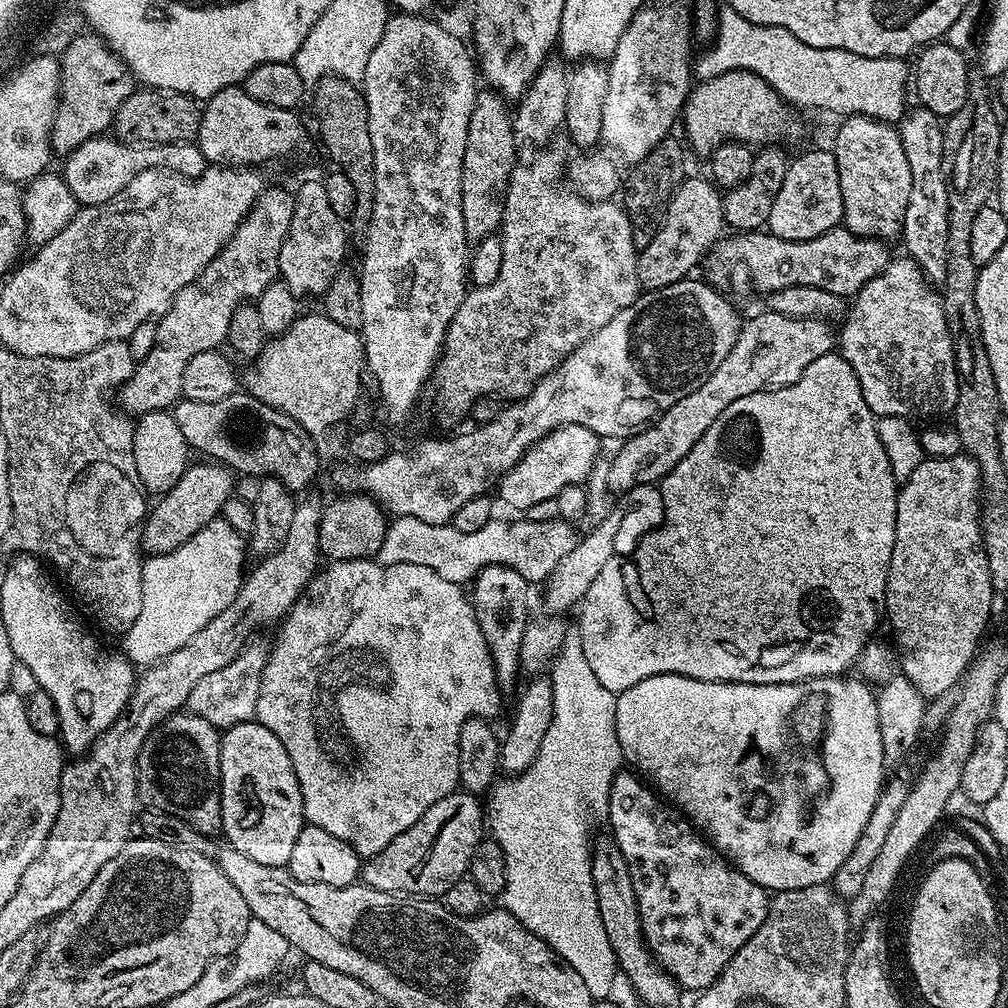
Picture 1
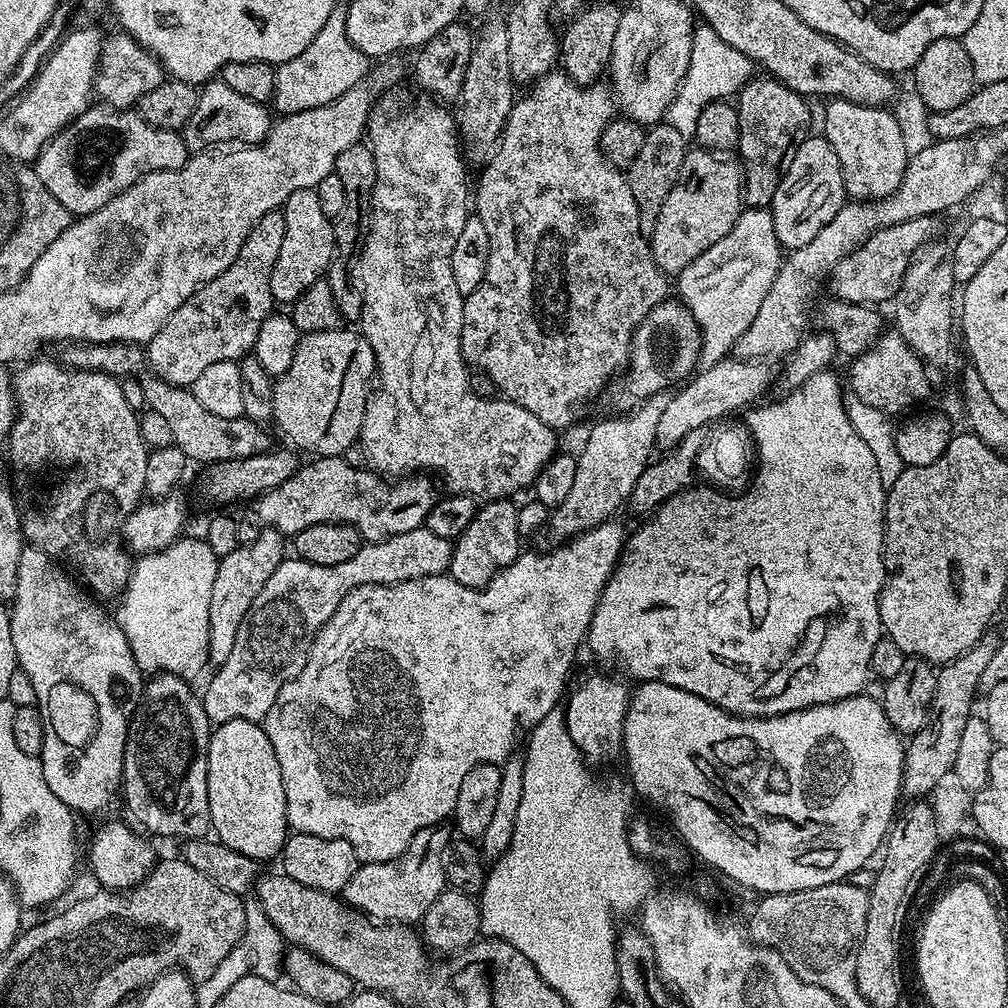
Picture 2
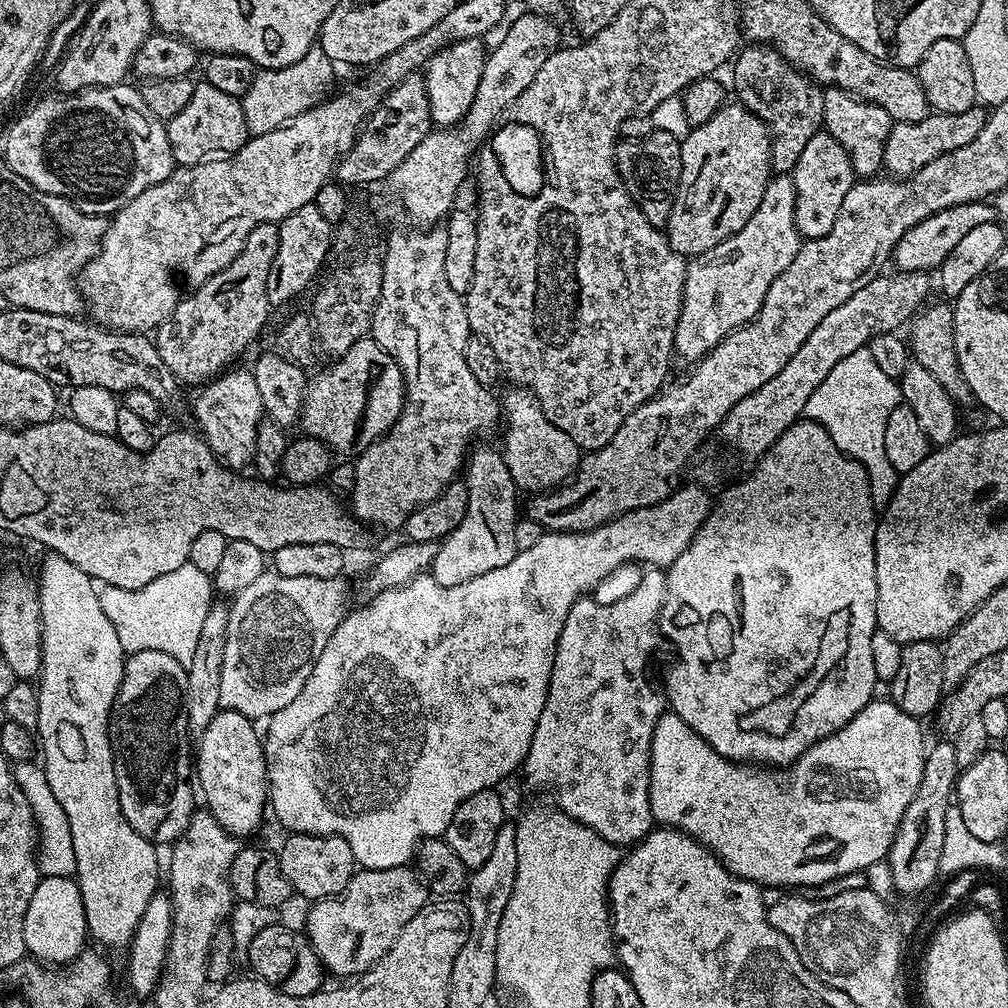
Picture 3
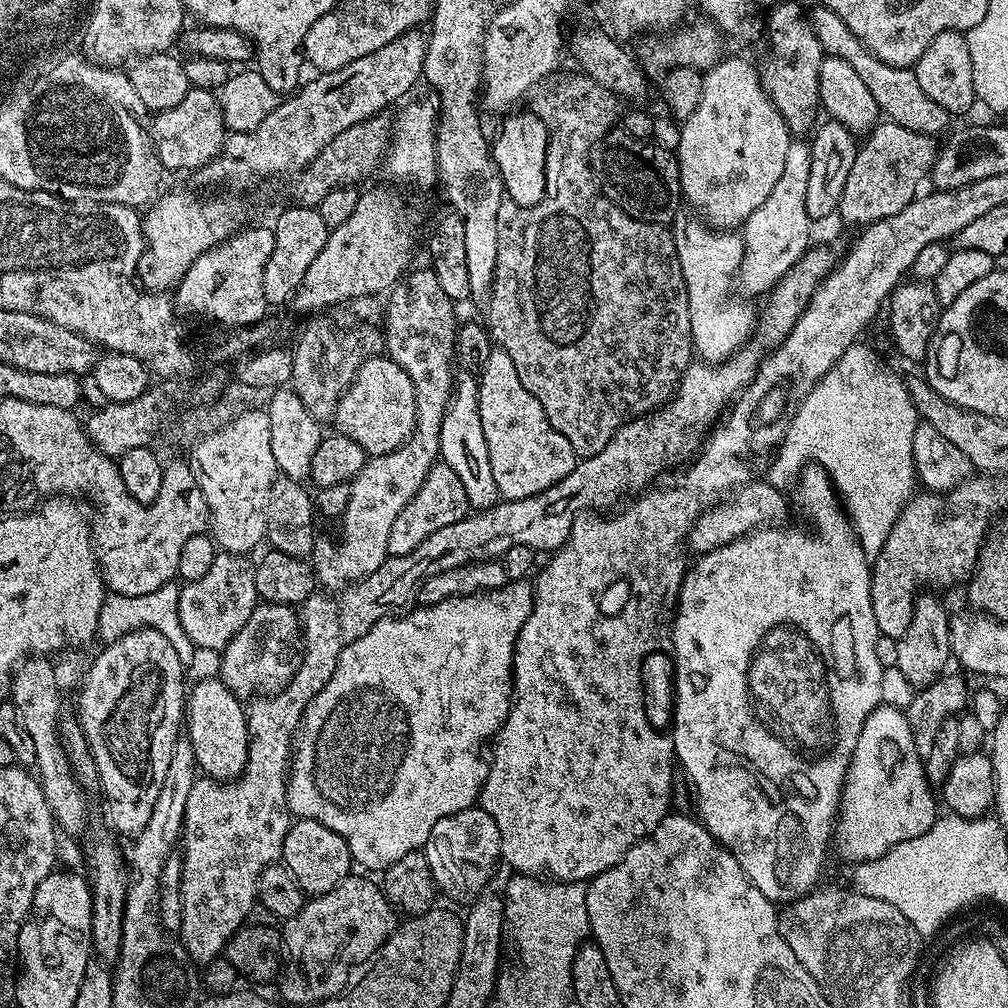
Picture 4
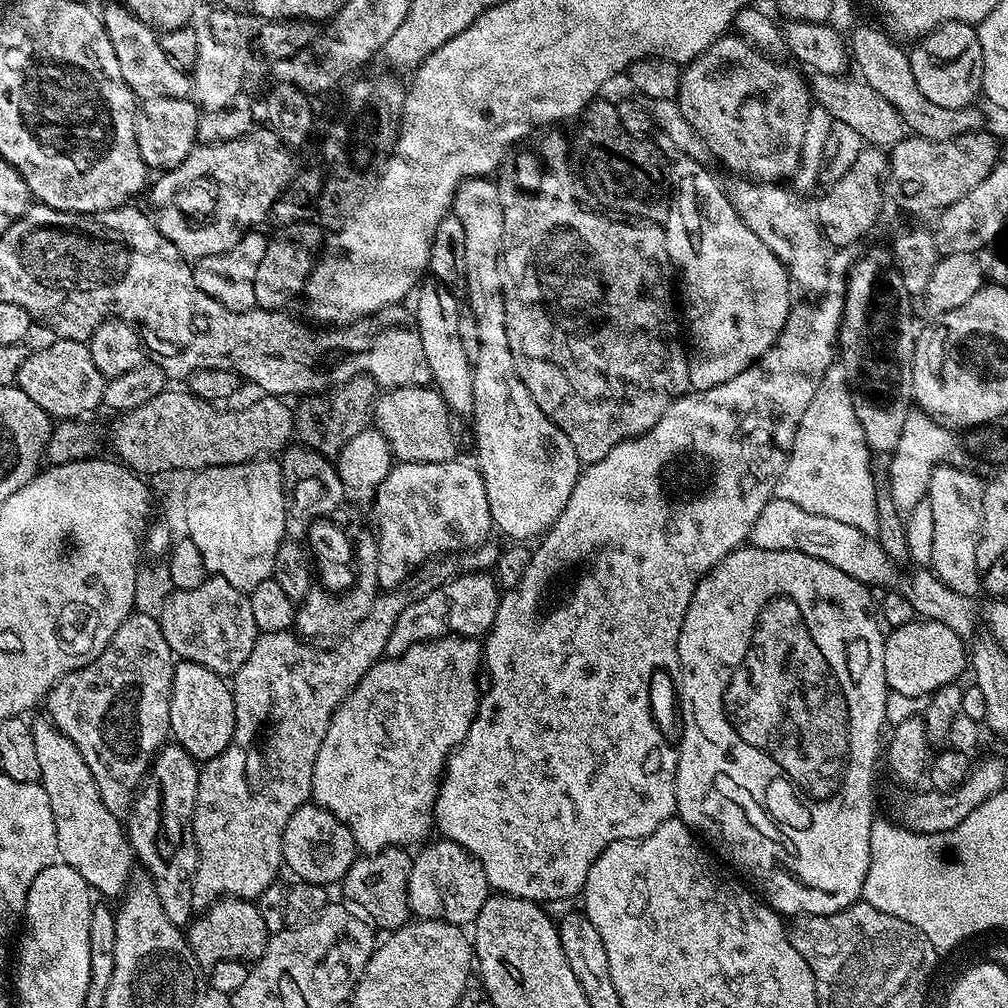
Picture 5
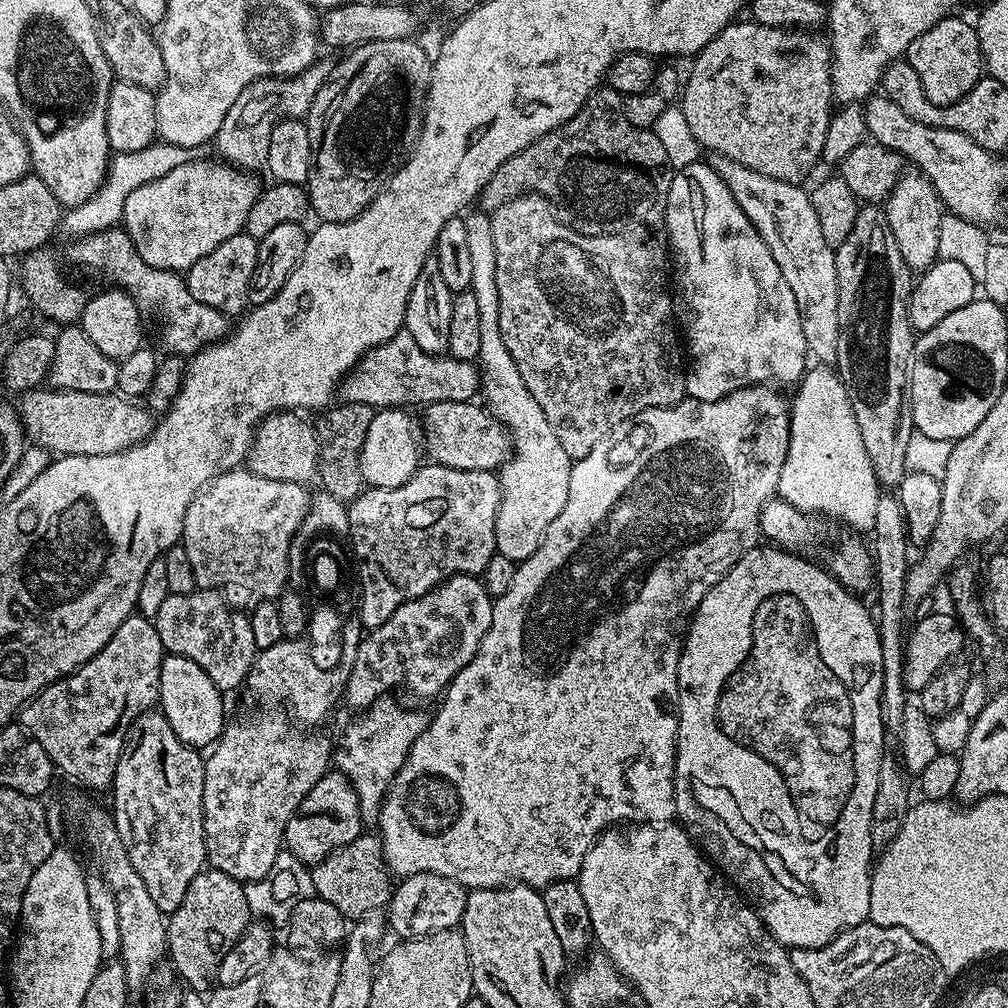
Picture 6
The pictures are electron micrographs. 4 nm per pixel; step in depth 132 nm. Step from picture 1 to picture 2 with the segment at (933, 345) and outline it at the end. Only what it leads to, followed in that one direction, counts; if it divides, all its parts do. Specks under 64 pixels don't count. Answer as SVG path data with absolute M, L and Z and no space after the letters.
M888 330L885 331L884 335L879 337L877 339L875 346L873 348L868 349L867 352L861 352L859 356L855 357L851 361L852 364L852 390L851 392L854 396L855 399L861 400L862 402L866 402L868 406L874 406L874 410L882 410L883 412L887 412L889 414L897 414L896 412L904 412L907 413L909 410L907 408L912 408L915 406L915 404L920 404L923 402L924 399L927 398L928 395L931 394L932 392L932 380L930 377L928 377L928 372L929 369L926 367L925 361L921 358L920 355L918 355L913 348L907 344L900 336L900 333L895 331L895 330Z

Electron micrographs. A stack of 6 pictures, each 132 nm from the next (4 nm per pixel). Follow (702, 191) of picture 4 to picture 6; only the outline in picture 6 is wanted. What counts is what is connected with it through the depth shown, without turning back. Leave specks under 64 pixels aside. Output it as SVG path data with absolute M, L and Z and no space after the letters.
M733 22L717 34L703 50L696 53L691 61L692 69L682 84L682 107L686 114L686 122L690 122L690 130L694 130L694 138L700 143L701 149L717 156L725 156L756 170L760 174L769 175L770 178L781 179L799 185L812 172L815 164L821 163L822 142L826 142L826 126L830 126L830 118L834 111L832 99L832 50L827 39L824 40L820 34L813 34L808 30L797 30L795 28L775 28L774 26L762 26L755 22L740 24Z

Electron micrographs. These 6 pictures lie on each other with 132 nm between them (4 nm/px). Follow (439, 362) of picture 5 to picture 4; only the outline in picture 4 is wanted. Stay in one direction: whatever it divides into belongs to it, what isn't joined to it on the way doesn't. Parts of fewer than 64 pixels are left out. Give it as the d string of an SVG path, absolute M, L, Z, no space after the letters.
M463 370L455 373L452 397L444 411L440 431L439 459L450 466L454 474L458 474L466 490L468 507L472 510L493 508L502 499L498 482L494 482L494 469L490 466L490 450L486 450L486 434L482 434L482 414L478 414L479 389L480 385L473 373Z

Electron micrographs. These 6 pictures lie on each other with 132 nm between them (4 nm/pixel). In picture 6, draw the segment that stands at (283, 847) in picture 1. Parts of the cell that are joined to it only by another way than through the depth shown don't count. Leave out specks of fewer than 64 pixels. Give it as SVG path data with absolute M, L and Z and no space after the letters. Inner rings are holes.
M165 655L160 671L159 711L170 722L172 733L184 744L197 750L207 749L215 745L225 730L224 700L220 689L210 682L210 674L185 656ZM208 744L208 745L207 745Z

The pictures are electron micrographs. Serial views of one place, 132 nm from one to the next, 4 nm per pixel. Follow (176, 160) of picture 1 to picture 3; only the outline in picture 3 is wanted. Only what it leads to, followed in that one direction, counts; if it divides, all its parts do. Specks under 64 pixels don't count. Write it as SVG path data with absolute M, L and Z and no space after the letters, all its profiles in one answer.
M125 82L109 88L84 88L81 92L55 94L56 96L48 96L45 100L38 101L28 113L25 111L19 117L14 129L8 130L6 144L2 147L2 158L8 163L10 170L14 170L14 174L22 174L22 178L26 178L26 182L30 182L30 186L34 186L46 194L66 198L78 210L82 210L91 216L111 217L119 208L126 206L134 198L138 198L138 194L142 194L142 190L150 190L150 186L158 186L158 182L166 182L166 178L170 178L170 174L174 171L170 138L165 121L158 119L154 114L150 114L146 102L142 102L139 87L133 86L131 88L130 84Z

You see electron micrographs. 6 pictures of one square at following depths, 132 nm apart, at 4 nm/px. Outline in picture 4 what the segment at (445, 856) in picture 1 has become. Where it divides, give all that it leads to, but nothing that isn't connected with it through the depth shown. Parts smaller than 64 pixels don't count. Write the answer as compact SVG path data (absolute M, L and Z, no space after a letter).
M348 875L338 887L326 894L311 897L304 903L302 910L298 910L298 914L291 916L283 925L282 948L286 953L286 960L292 965L289 968L287 965L279 977L280 992L290 1003L315 1005L321 1000L341 995L349 987L348 975L359 964L367 965L379 953L384 941L396 931L398 912L384 897L383 887L377 881L375 884L372 880L363 880L356 875Z

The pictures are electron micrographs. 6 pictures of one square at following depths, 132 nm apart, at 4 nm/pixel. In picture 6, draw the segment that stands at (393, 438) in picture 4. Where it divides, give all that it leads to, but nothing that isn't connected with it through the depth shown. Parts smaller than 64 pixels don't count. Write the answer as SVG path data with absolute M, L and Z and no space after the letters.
M438 402L427 405L423 412L422 444L437 464L454 470L496 472L512 454L512 437L507 428L479 403Z

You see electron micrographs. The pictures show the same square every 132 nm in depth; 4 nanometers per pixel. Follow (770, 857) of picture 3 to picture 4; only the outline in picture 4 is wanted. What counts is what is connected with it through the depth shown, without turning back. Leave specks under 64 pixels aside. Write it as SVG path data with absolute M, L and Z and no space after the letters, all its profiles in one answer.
M881 703L879 708L872 711L870 718L866 718L862 734L858 734L858 746L854 746L852 761L844 779L844 791L840 794L840 810L834 829L834 840L837 845L840 843L842 859L859 862L882 858L882 854L886 854L894 846L910 842L910 838L918 838L926 834L930 826L934 826L938 818L937 797L936 800L932 797L931 787L916 788L916 776L918 780L918 757L915 752L906 750L905 713L899 708Z

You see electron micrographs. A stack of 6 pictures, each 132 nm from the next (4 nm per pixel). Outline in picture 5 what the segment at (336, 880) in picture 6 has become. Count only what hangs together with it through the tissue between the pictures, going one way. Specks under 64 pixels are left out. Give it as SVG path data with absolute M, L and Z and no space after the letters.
M397 846L361 855L344 875L342 887L344 887L345 894L349 896L347 899L353 905L360 904L359 911L377 929L395 930L401 928L403 924L409 923L408 883L410 882L413 857L407 856L404 852L407 851L403 847Z

